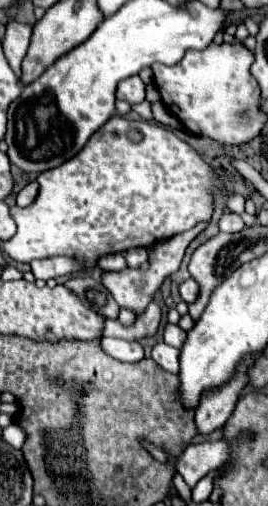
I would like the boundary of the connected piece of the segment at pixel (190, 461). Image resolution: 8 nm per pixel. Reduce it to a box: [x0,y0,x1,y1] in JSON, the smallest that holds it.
[177,442,229,488]

